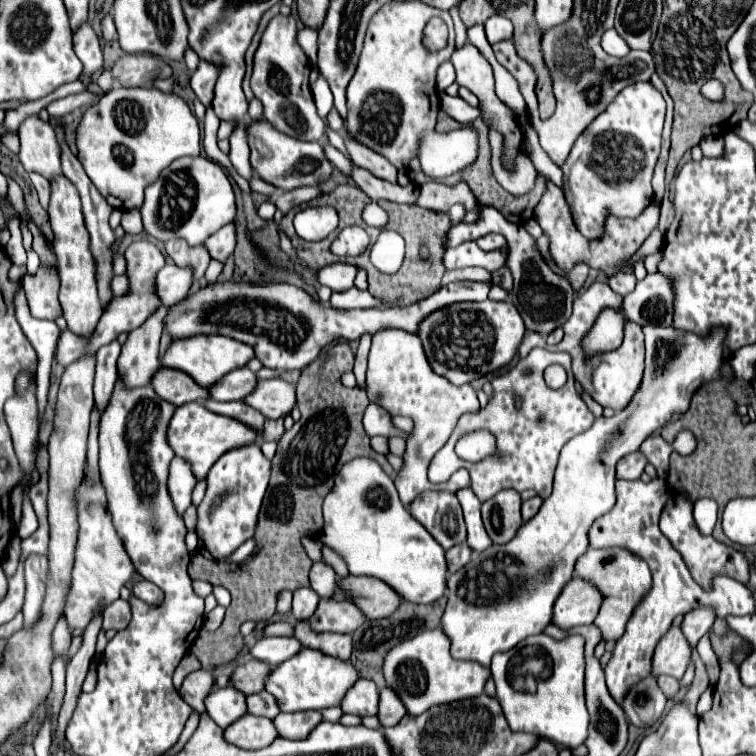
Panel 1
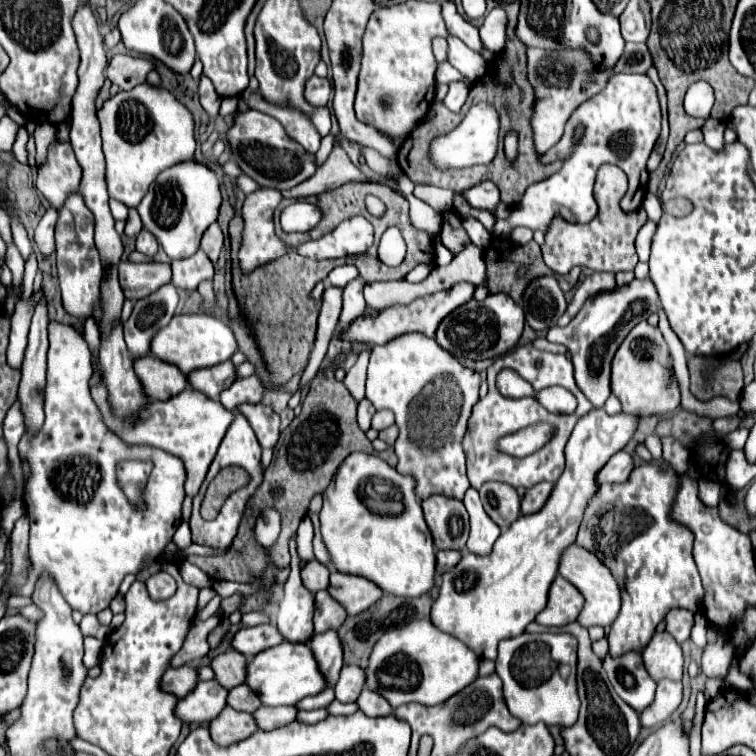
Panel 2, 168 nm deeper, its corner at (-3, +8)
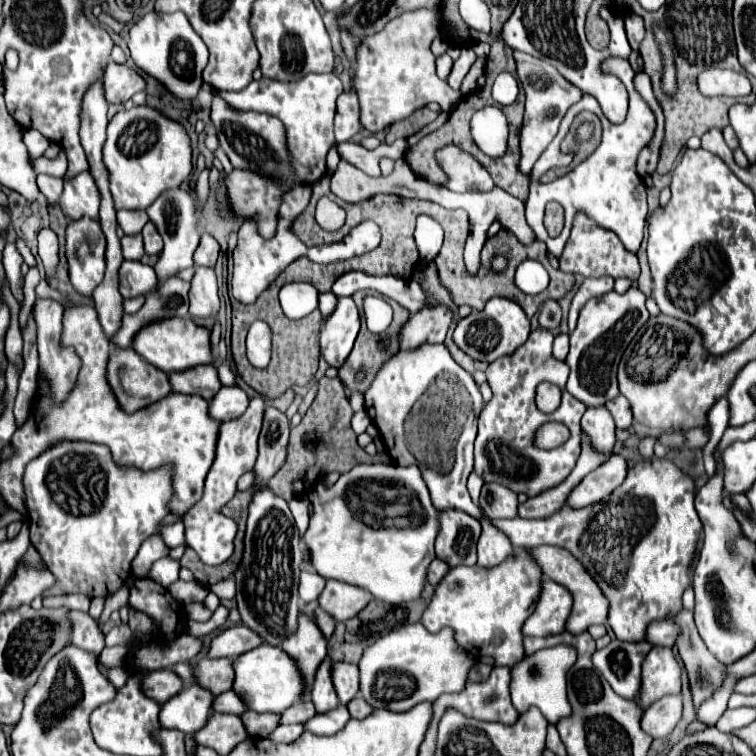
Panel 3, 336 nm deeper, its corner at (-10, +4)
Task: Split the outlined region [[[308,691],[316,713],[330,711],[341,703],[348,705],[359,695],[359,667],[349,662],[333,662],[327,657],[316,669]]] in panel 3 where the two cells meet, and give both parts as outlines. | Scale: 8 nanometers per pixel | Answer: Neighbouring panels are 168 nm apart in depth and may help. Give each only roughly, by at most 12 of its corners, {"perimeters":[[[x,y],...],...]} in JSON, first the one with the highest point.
{"perimeters":[[[325,658],[308,690],[316,713],[341,704]],[[333,662],[331,679],[343,705],[359,695],[357,664]]]}

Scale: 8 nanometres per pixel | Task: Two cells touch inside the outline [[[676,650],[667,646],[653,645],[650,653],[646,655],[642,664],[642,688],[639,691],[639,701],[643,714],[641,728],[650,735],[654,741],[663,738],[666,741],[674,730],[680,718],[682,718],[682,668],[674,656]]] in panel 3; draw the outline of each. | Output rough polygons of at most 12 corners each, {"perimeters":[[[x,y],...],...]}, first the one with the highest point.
{"perimeters":[[[653,645],[642,664],[642,709],[681,694],[676,650]],[[681,694],[643,709],[642,731],[666,741],[682,718]]]}

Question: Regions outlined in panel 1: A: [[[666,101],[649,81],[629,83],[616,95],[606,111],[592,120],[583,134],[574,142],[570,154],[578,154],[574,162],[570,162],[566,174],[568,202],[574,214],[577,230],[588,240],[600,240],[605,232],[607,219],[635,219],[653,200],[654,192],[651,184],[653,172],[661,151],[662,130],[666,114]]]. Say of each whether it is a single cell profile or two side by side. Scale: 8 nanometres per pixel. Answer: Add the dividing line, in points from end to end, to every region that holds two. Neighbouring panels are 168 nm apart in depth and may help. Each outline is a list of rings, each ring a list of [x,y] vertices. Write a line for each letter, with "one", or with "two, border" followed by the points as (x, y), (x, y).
A: one

